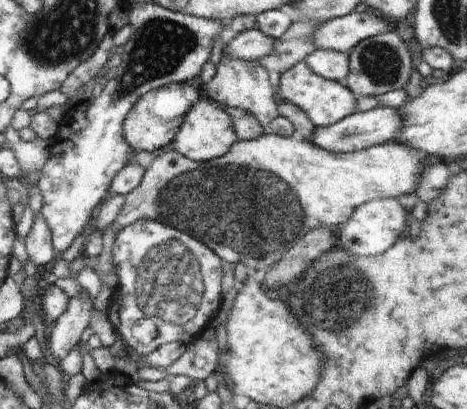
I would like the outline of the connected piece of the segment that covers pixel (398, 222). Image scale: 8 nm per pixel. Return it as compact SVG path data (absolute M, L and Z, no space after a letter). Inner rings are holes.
M394 199L372 200L361 205L352 213L352 217L340 227L336 227L335 232L342 245L342 249L350 249L357 256L377 256L390 249L402 237L408 236L407 233L407 212L404 207Z

